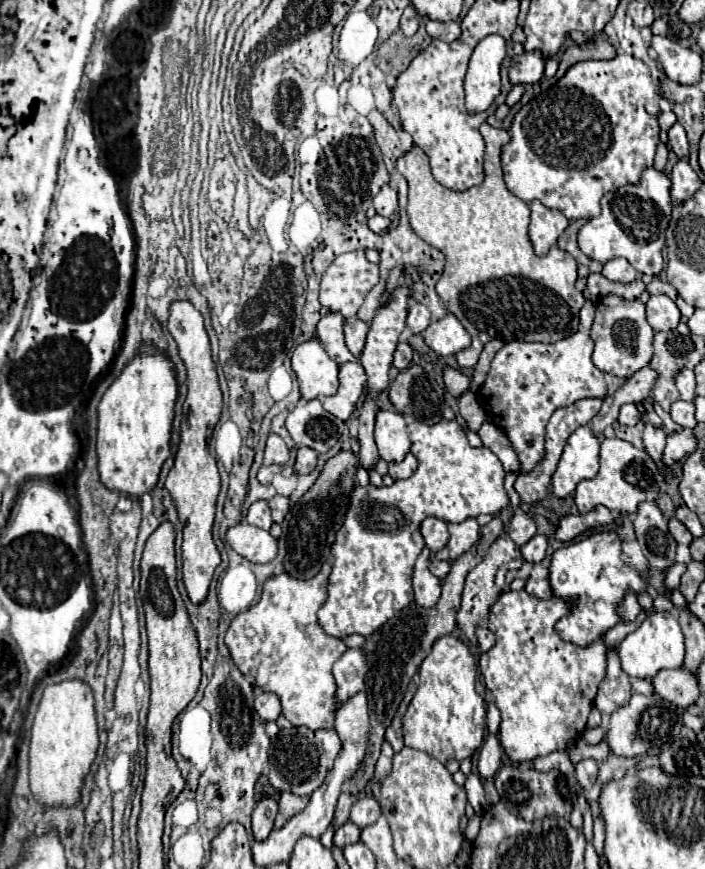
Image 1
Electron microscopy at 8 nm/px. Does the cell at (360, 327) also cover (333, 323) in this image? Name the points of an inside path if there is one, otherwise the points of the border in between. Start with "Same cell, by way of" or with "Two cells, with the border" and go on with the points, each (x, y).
Two cells, with the border (347, 320), (347, 323), (344, 325), (345, 342), (350, 353), (358, 360)

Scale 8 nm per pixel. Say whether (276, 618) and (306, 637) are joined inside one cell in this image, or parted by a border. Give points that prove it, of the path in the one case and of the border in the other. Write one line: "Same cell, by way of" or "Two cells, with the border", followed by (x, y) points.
Same cell, by way of (292, 633)

